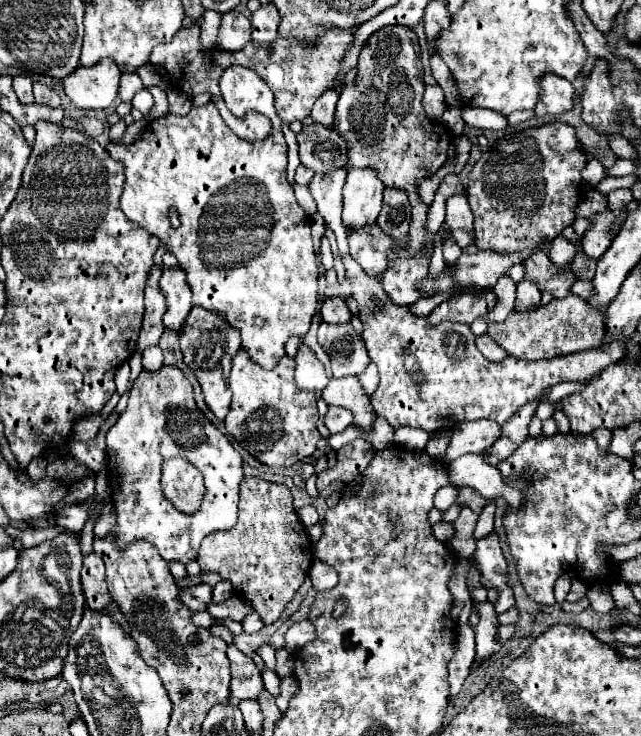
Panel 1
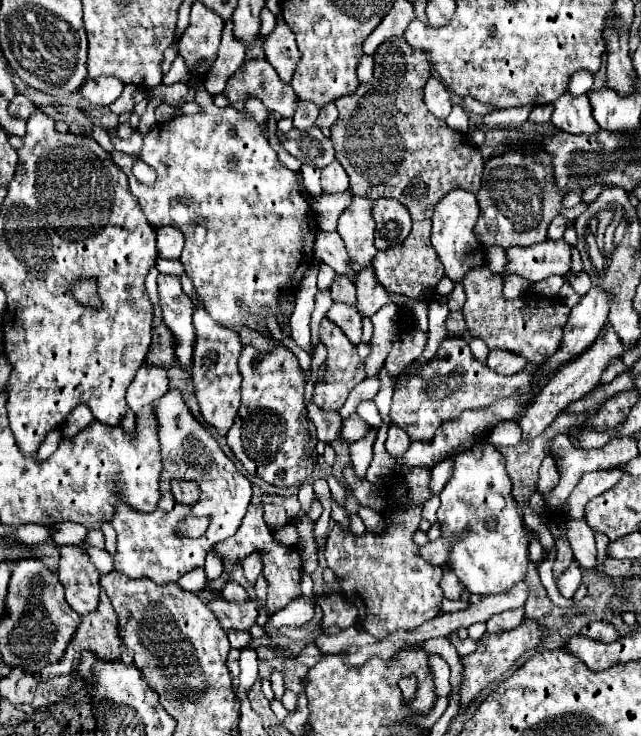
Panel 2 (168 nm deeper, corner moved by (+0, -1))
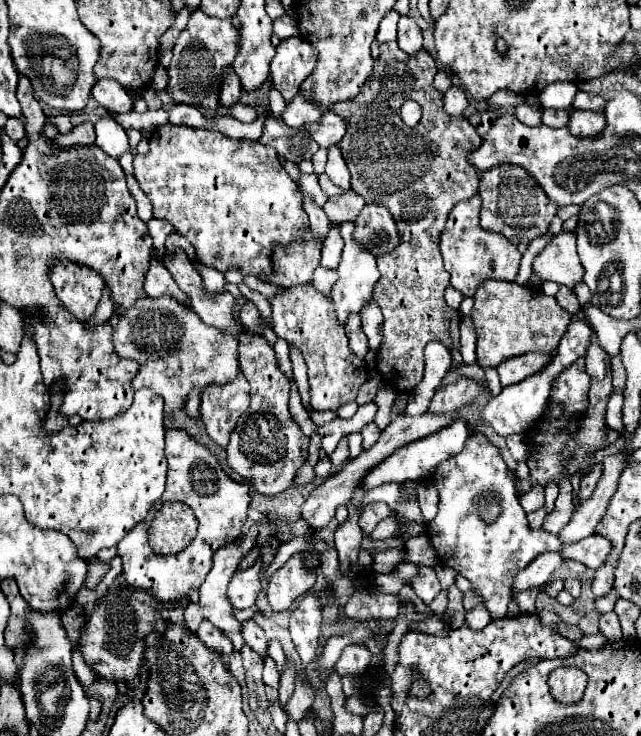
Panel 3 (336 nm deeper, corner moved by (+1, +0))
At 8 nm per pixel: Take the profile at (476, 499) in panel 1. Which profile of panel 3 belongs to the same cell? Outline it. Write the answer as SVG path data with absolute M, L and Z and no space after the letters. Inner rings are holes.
M482 433L470 435L464 451L458 453L458 457L454 455L454 457L442 461L442 465L438 465L438 469L434 471L434 475L430 479L438 489L440 503L438 503L438 515L428 525L428 539L432 541L434 549L438 551L440 563L456 569L460 575L464 575L474 585L474 591L484 599L484 605L488 607L488 611L492 613L494 619L506 617L508 603L512 601L512 583L514 583L512 577L516 577L538 555L556 551L564 559L576 559L578 563L586 565L588 569L598 569L604 563L606 555L610 553L610 541L606 541L600 535L590 535L578 543L562 543L558 535L530 529L528 521L526 521L526 511L522 509L522 505L518 503L518 497L516 497L514 475L506 467L500 451Z

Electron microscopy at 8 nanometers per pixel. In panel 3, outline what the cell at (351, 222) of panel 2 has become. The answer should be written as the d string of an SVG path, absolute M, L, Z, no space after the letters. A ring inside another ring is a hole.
M342 223L340 225L340 233L342 233L342 239L344 239L344 253L342 253L342 261L338 265L338 281L336 285L332 287L332 301L334 301L334 307L336 307L336 315L338 315L338 323L344 327L346 321L348 321L348 315L350 313L360 313L368 303L370 303L370 297L372 297L372 289L376 285L376 281L380 279L380 271L376 269L376 259L372 253L366 253L364 249L358 249L358 243L352 239L352 231L354 231L354 225L352 223Z

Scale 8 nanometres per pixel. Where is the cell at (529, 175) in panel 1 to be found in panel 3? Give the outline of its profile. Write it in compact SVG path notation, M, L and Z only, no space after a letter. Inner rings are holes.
M500 165L494 169L488 169L480 177L480 189L478 195L482 197L482 211L480 211L480 225L486 231L500 233L508 237L514 243L530 243L536 237L542 237L552 217L556 215L558 207L548 207L550 199L540 189L540 185L516 165Z

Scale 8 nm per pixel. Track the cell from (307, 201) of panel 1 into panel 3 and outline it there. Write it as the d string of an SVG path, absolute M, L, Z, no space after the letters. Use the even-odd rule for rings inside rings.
M290 37L280 41L276 47L276 57L270 63L272 85L282 93L286 101L290 101L302 81L314 71L318 61L318 51L304 41L302 37Z

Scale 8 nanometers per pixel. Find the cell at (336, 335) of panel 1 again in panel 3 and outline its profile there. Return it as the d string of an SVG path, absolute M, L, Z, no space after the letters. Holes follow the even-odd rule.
M312 283L296 285L294 289L284 289L270 299L272 307L272 329L288 345L296 347L308 367L310 383L310 405L314 411L336 411L340 405L346 405L356 399L358 389L366 381L364 361L354 357L348 347L348 337L338 325L332 299L314 289Z

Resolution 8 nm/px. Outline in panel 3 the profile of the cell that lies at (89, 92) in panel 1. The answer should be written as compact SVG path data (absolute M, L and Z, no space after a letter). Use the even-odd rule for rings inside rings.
M98 79L94 85L92 97L112 113L128 113L132 111L132 105L134 105L126 89L110 79Z

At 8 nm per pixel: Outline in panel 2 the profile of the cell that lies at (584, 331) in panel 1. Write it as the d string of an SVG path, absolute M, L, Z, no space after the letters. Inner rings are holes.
M487 266L471 268L463 276L463 286L467 294L463 310L471 336L483 338L489 348L505 348L509 352L515 352L535 366L541 366L559 350L563 340L563 326L567 324L571 312L561 300L551 300L535 294L505 300L501 294L503 282L499 282L499 276L493 274Z

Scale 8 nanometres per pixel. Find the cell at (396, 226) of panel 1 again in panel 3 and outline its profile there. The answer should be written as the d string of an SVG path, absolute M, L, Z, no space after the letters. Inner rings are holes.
M366 205L356 217L354 225L354 239L362 245L362 249L376 257L390 253L400 241L392 215L382 205Z

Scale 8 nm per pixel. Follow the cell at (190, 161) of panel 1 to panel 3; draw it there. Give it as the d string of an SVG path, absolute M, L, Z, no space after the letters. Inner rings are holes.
M166 123L150 137L150 153L134 155L134 177L138 179L140 189L150 199L154 217L172 223L178 233L194 245L200 261L208 267L216 267L222 273L230 267L240 269L240 273L270 273L272 247L276 243L288 245L290 241L294 241L294 235L298 231L308 227L308 215L302 209L302 193L284 171L278 153L274 153L274 149L266 145L258 145L256 141L228 139L220 133L210 137L206 129L176 127Z

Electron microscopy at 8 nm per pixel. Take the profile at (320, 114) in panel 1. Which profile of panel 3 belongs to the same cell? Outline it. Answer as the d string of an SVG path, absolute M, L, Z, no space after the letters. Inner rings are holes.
M326 111L320 121L308 123L306 131L310 131L312 139L318 143L322 149L330 149L332 145L338 145L346 133L346 121L336 115L334 111Z

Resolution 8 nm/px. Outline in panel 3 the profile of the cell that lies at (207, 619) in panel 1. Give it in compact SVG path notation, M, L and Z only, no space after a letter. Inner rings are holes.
M269 655L263 658L263 661L264 670L262 675L264 683L278 690L280 675L277 671L275 661Z

